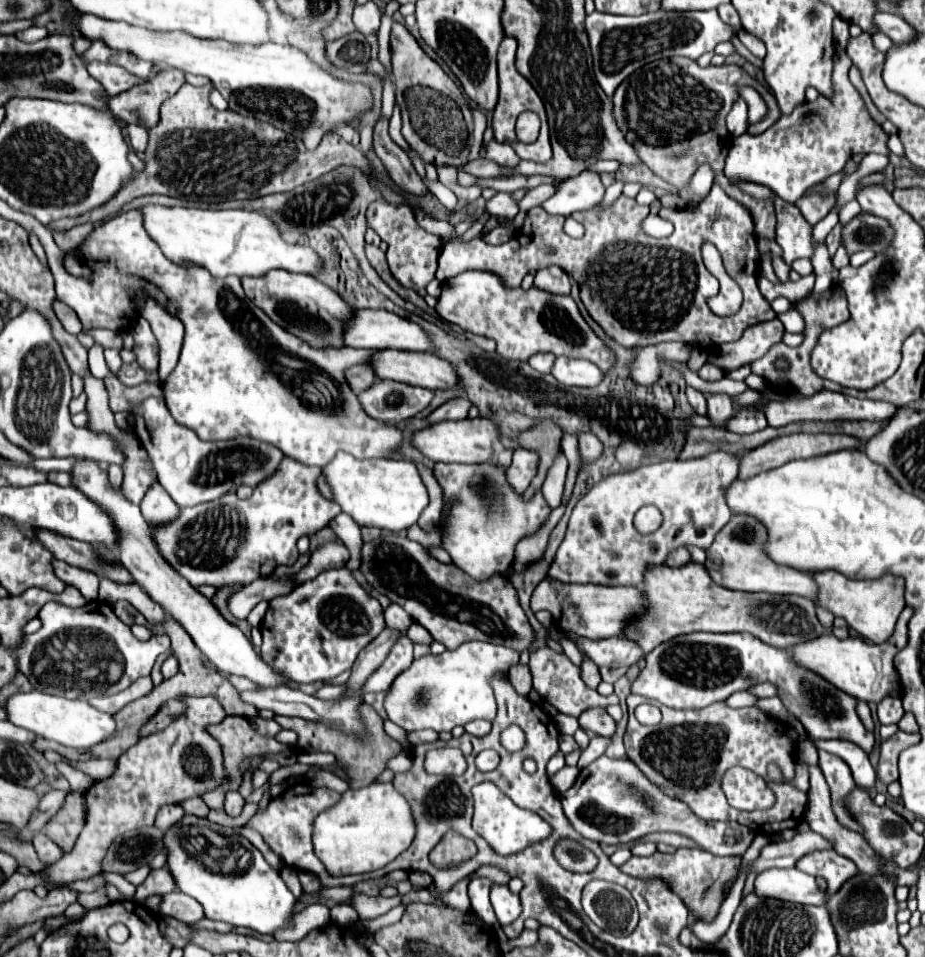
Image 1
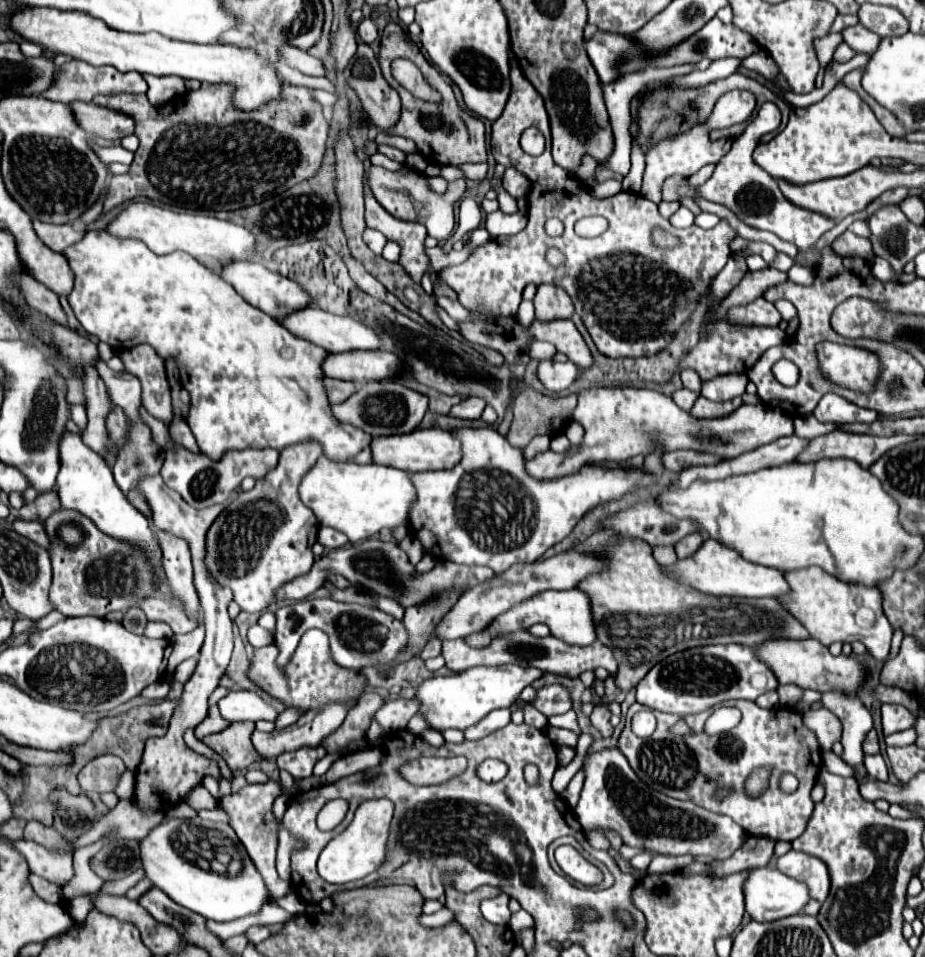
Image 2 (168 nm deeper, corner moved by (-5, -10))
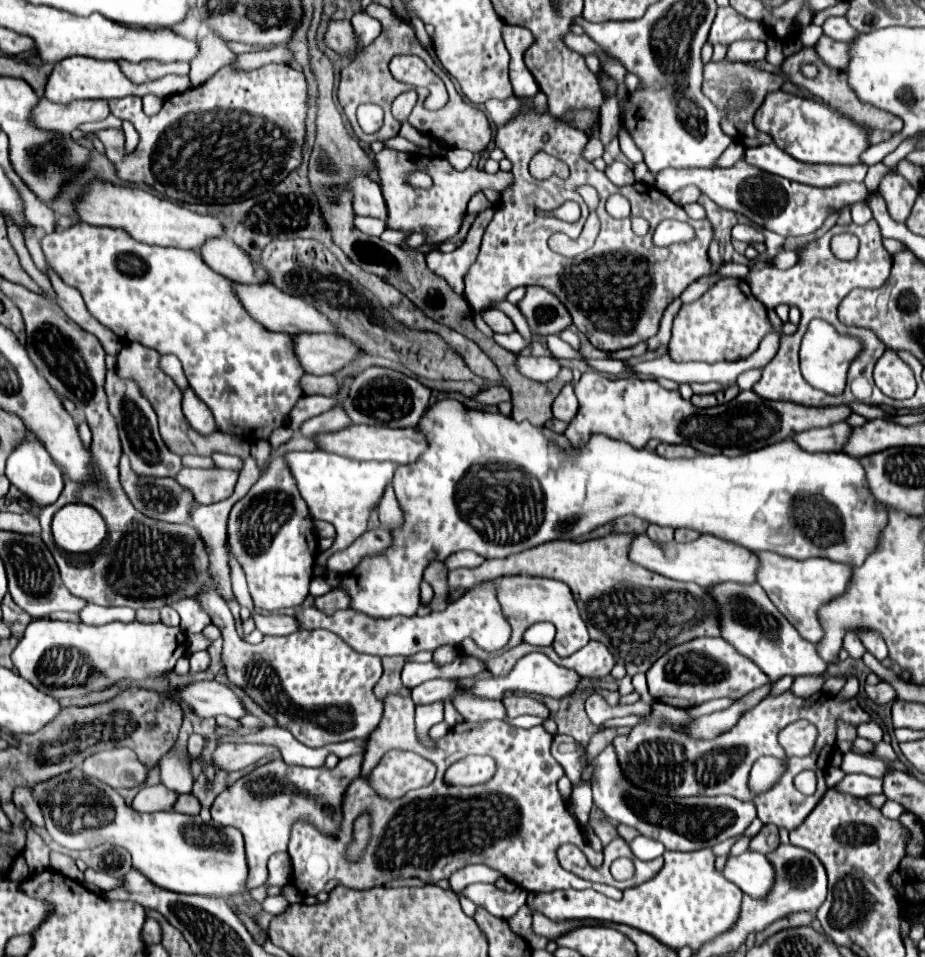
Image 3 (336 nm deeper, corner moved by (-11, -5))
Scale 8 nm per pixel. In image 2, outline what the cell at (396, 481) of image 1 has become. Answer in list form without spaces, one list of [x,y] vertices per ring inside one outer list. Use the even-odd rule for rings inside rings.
[[[326,455],[318,457],[314,467],[302,477],[298,493],[300,493],[302,503],[312,509],[318,523],[322,527],[332,527],[332,529],[344,533],[348,537],[348,543],[364,541],[364,539],[372,537],[374,533],[378,533],[380,529],[392,529],[398,525],[408,527],[410,525],[408,509],[416,497],[414,485],[410,481],[410,473],[406,473],[406,471],[400,471],[396,467],[386,467],[386,465],[374,465],[374,463],[358,465],[352,461],[332,461]]]

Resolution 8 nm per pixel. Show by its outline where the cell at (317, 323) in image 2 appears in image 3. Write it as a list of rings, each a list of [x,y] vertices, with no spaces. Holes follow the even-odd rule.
[[[234,284],[236,294],[248,314],[258,320],[264,328],[272,332],[288,332],[288,334],[300,334],[300,332],[330,332],[338,334],[340,328],[328,320],[320,310],[316,310],[312,304],[304,302],[298,296],[292,296],[288,292],[280,292],[274,284],[260,284],[260,286],[244,286],[244,284]]]

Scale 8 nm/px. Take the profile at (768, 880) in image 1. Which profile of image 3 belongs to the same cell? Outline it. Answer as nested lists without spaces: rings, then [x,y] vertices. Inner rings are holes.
[[[744,852],[736,858],[728,858],[724,876],[754,900],[766,898],[768,890],[776,882],[772,862],[760,852]]]

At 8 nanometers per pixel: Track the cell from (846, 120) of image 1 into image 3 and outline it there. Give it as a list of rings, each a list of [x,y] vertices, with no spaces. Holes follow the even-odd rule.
[[[782,90],[768,94],[764,106],[754,116],[754,124],[770,134],[780,150],[806,164],[860,164],[862,152],[870,146],[870,132],[864,124],[832,106]]]

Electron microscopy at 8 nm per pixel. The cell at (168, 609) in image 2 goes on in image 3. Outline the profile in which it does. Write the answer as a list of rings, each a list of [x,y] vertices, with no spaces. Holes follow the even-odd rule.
[[[194,598],[178,600],[176,604],[172,604],[172,608],[180,614],[180,628],[186,634],[198,634],[210,624],[210,616],[200,608],[200,604]]]

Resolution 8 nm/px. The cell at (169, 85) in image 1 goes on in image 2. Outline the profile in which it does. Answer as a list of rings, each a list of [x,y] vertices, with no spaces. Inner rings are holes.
[[[82,101],[70,103],[70,109],[76,123],[92,137],[122,139],[134,133],[134,121],[128,115],[122,115],[120,111],[114,109],[110,111],[106,107],[98,107],[94,103],[82,103]]]

